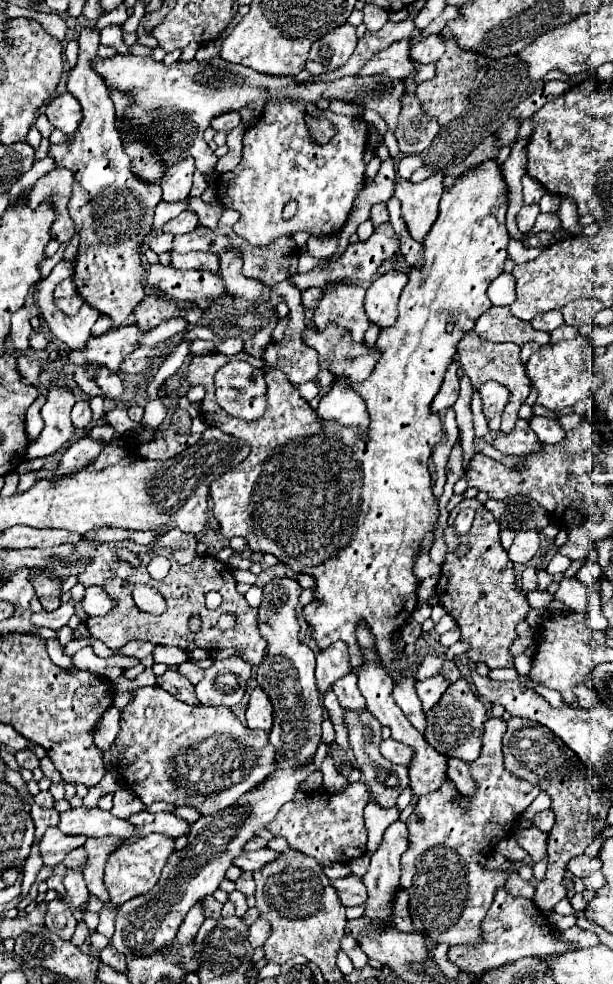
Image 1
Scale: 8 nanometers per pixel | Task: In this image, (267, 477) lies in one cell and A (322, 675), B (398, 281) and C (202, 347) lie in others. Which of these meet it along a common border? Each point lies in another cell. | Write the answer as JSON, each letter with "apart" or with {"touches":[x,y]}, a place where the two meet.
{"A":{"touches":[347,649]},"B":{"touches":[397,303]},"C":{"touches":[203,354]}}

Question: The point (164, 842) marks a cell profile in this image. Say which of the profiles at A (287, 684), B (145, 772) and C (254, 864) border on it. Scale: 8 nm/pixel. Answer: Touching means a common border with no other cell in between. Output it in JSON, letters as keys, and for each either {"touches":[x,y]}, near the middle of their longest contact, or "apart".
{"A":{"touches":[155,883]},"B":"apart","C":"apart"}

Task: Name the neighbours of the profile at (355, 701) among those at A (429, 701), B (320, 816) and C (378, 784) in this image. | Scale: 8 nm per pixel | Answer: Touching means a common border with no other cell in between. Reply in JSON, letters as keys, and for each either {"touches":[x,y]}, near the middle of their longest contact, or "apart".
{"A":"apart","B":"apart","C":{"touches":[354,710]}}

